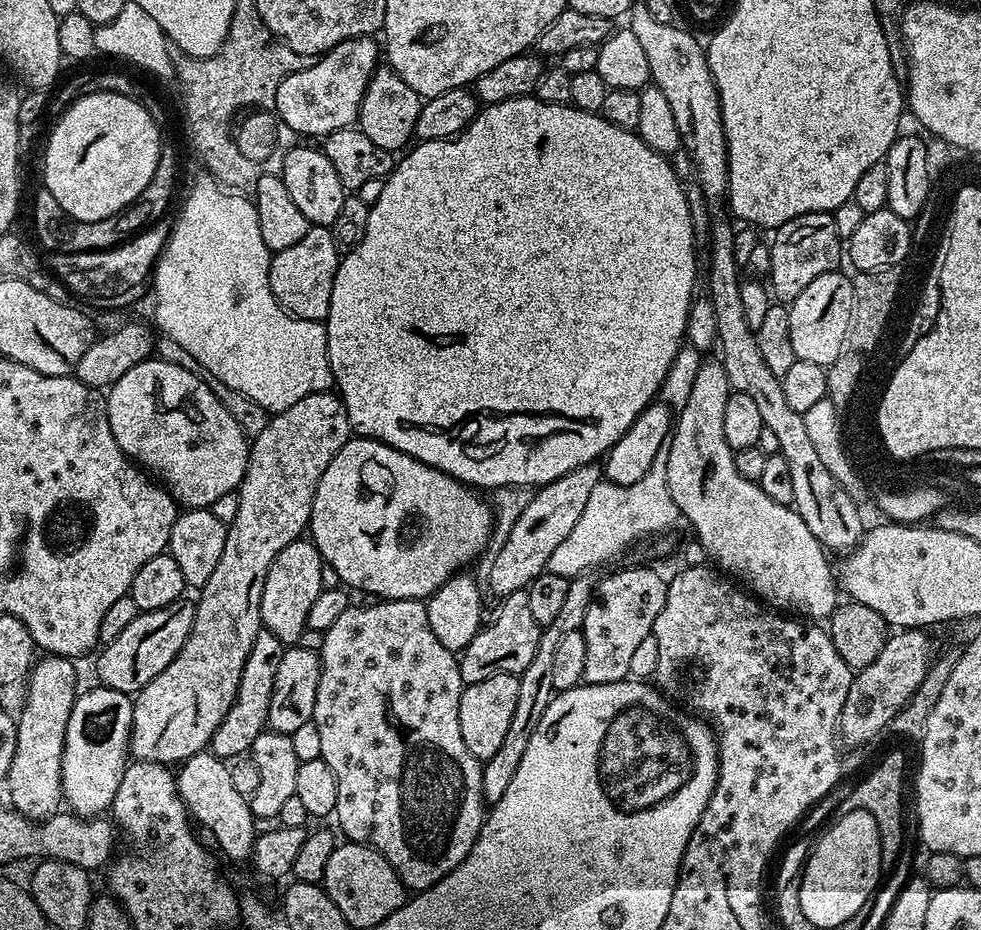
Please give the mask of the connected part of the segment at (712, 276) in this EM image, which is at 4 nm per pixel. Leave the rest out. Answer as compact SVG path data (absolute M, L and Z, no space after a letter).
M716 220L711 225L710 243L711 252L706 265L706 294L712 299L717 318L718 351L720 350L718 359L724 365L726 378L733 392L746 394L758 405L764 426L778 437L780 455L784 456L786 463L790 465L794 485L791 507L796 509L802 522L810 526L810 534L814 534L814 538L818 538L818 542L823 544L825 549L833 553L847 553L859 544L860 537L865 533L865 521L860 518L860 508L839 484L834 474L826 470L826 462L818 458L818 449L810 439L810 433L806 431L803 412L790 407L786 394L782 391L780 377L776 376L774 370L770 370L770 366L766 366L766 361L762 359L762 350L758 350L755 331L746 323L746 310L742 310L742 268L736 262L734 228L724 220Z

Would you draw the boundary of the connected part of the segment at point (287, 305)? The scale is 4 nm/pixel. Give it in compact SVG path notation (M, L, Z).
M309 226L305 236L294 246L275 253L270 262L270 290L291 316L300 320L327 320L330 290L334 290L334 274L340 265L341 249L332 237L331 227Z

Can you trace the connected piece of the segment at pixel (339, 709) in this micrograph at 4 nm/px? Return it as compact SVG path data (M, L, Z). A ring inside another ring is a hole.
M380 600L368 602L365 608L349 606L334 621L334 626L322 634L324 640L318 644L320 653L320 677L318 678L318 698L314 698L313 722L318 726L318 735L322 738L322 754L320 759L334 770L334 782L338 782L338 802L334 820L340 823L339 831L345 832L347 839L354 844L368 844L398 874L405 889L413 893L425 892L434 886L446 874L450 874L470 854L474 842L484 825L486 803L483 790L483 770L481 761L476 759L470 750L466 750L466 742L462 742L462 726L458 722L458 706L465 685L460 677L460 662L457 653L444 649L438 642L428 621L428 609L418 600Z

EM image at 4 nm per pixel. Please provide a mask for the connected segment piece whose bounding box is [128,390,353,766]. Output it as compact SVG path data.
M329 390L306 394L306 398L294 402L294 406L275 413L266 428L251 441L248 465L238 489L238 514L234 522L228 525L226 546L222 546L222 558L218 558L218 566L214 566L210 582L199 589L200 600L195 601L194 626L170 666L166 666L166 670L162 670L162 674L158 674L158 678L154 678L141 692L135 693L128 746L136 760L176 766L211 745L212 735L222 725L222 720L235 700L242 668L250 654L255 635L262 627L260 603L266 574L274 558L278 558L278 554L282 554L290 542L305 535L312 518L312 499L318 482L326 466L330 466L334 454L342 450L352 435L344 401L335 391Z

